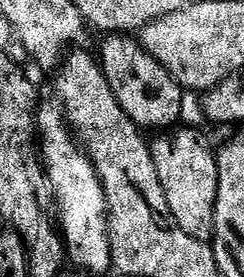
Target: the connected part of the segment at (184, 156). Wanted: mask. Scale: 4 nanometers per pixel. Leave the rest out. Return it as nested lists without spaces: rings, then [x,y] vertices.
[[[174,128],[172,131],[162,132],[152,138],[151,148],[155,159],[155,171],[159,171],[159,183],[163,187],[163,195],[167,195],[167,207],[171,207],[171,215],[179,227],[183,227],[186,235],[191,239],[209,243],[213,240],[215,231],[215,203],[219,191],[219,171],[217,170],[217,153],[209,146],[209,141],[197,129]]]

